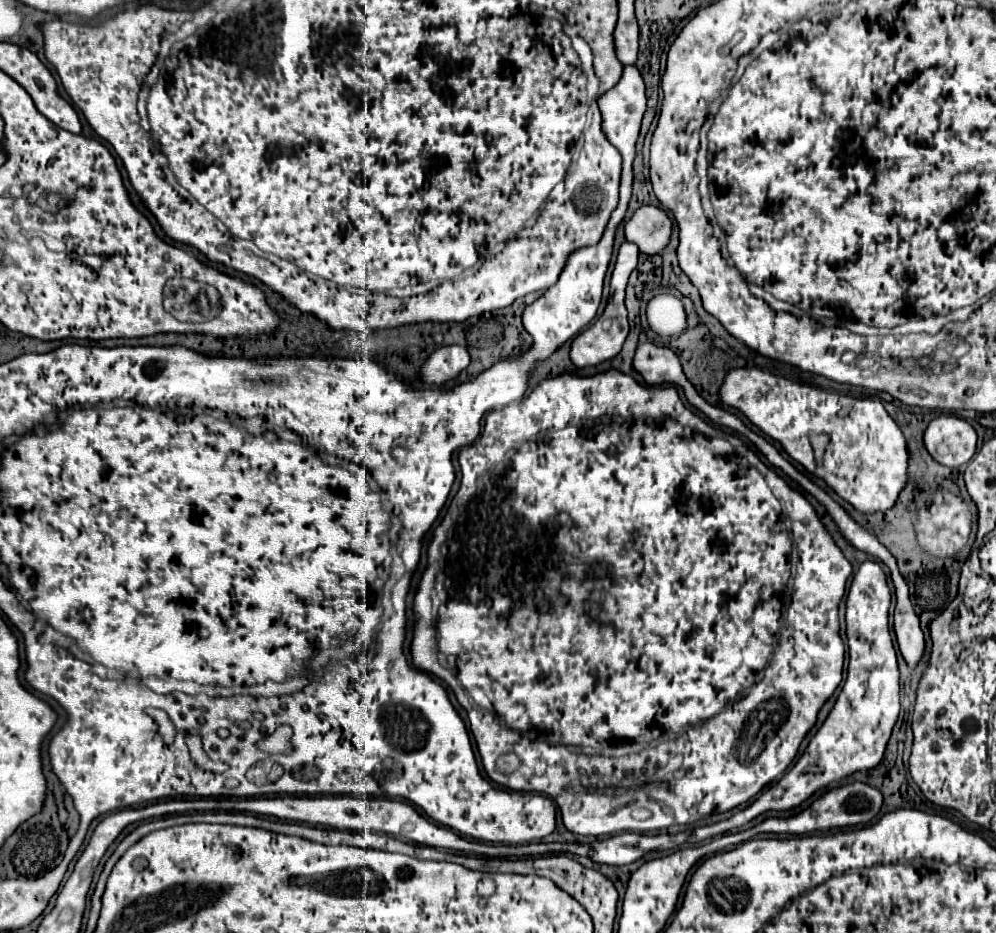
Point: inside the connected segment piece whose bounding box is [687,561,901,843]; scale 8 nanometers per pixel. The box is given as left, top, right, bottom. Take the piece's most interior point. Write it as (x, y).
(853, 738)

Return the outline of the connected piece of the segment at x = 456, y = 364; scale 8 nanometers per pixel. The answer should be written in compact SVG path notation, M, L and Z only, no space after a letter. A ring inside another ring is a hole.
M449 345L437 349L423 365L421 377L427 383L445 383L455 379L469 365L469 353L465 347Z

